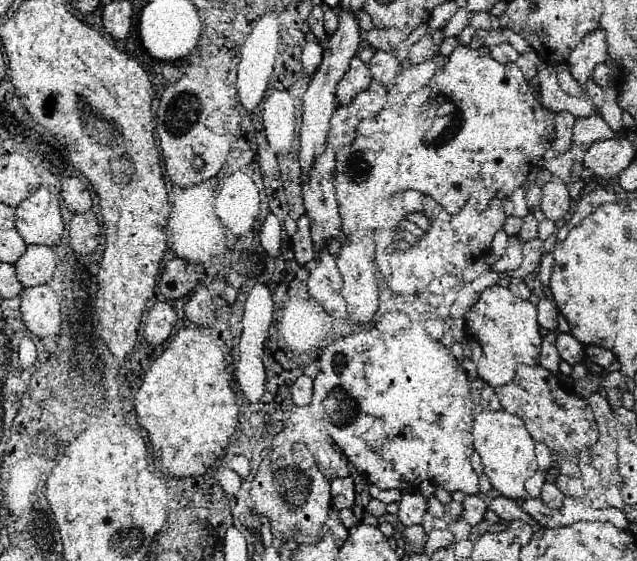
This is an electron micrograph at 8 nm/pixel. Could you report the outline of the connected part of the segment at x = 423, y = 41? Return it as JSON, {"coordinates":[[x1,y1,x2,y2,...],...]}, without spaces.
{"coordinates":[[424,36,424,38,420,38,418,42,414,42,414,44,410,46,408,58,410,58,410,62,422,62,422,60,430,58,436,50,438,50,438,46,436,46,428,36]]}

